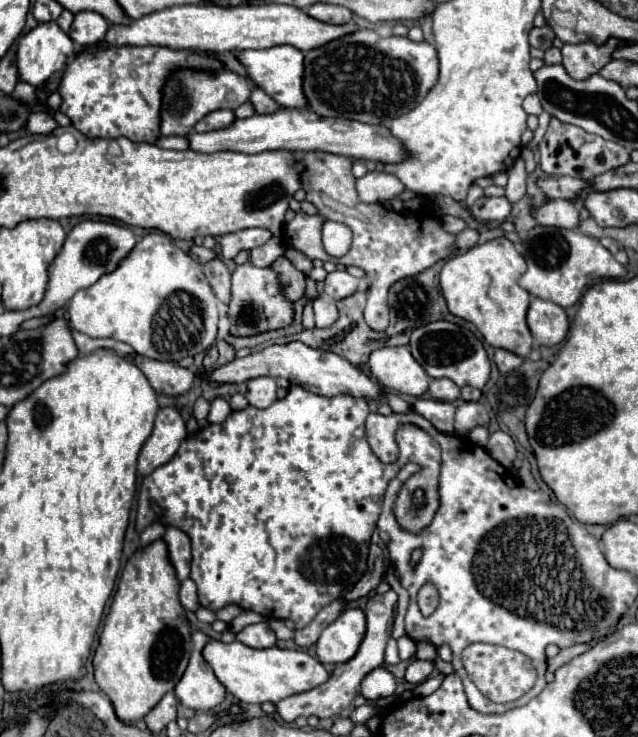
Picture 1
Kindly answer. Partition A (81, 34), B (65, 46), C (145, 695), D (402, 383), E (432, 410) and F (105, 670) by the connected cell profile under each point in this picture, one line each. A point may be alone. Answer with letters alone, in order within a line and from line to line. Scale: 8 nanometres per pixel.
A
B
C F
D
E

